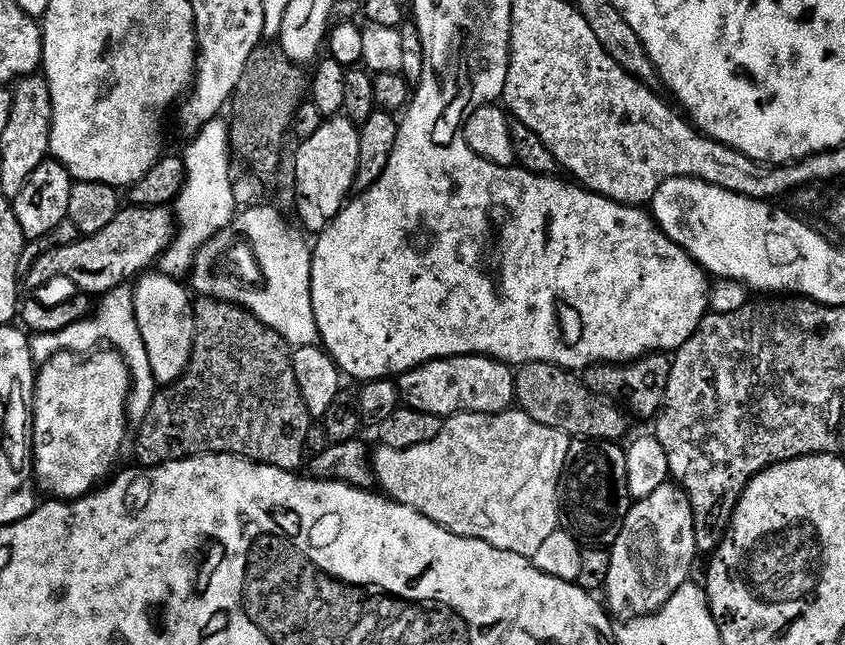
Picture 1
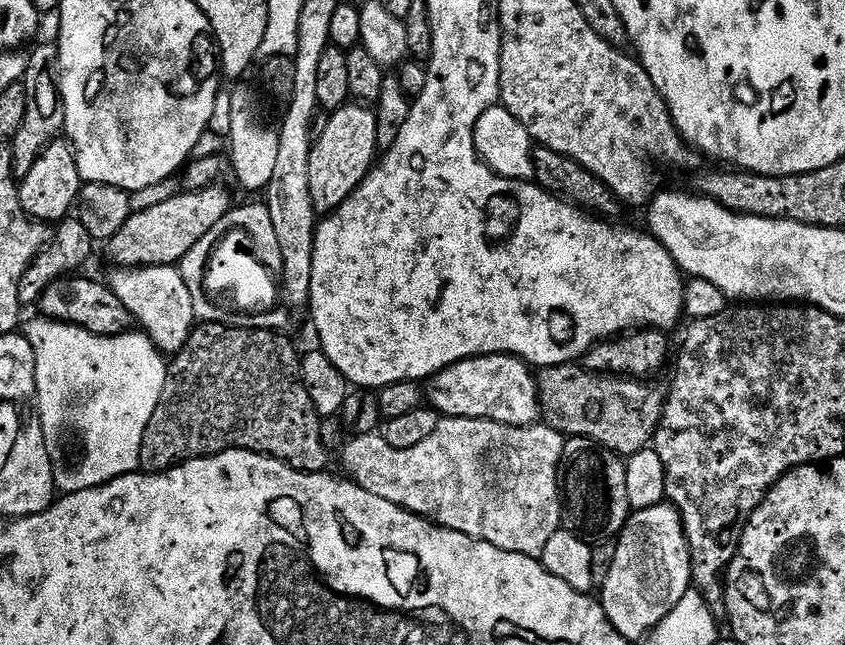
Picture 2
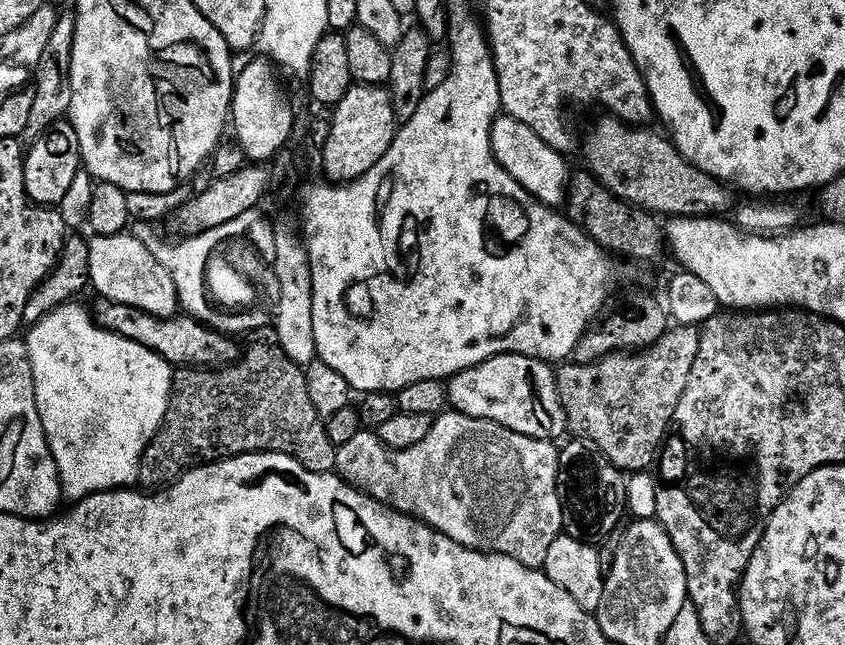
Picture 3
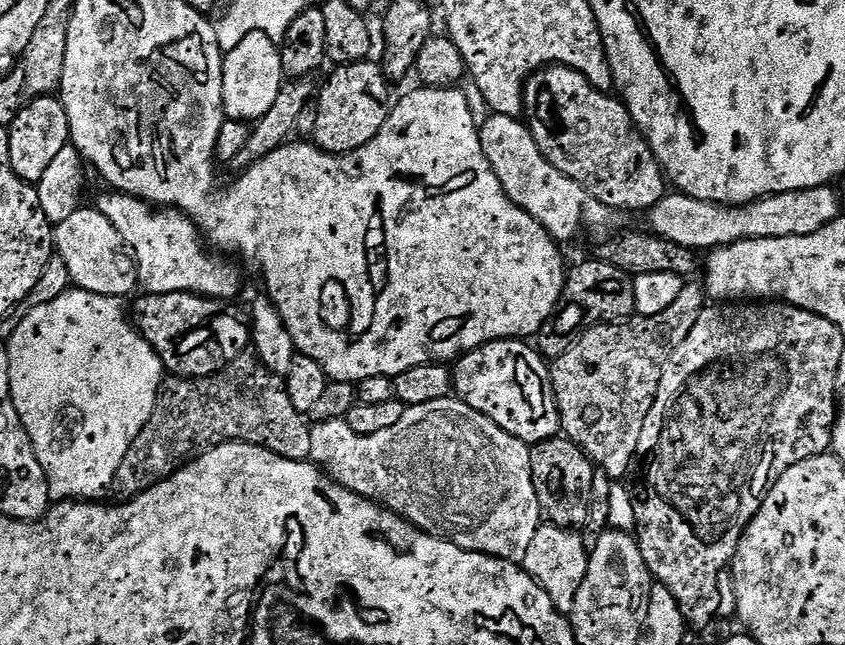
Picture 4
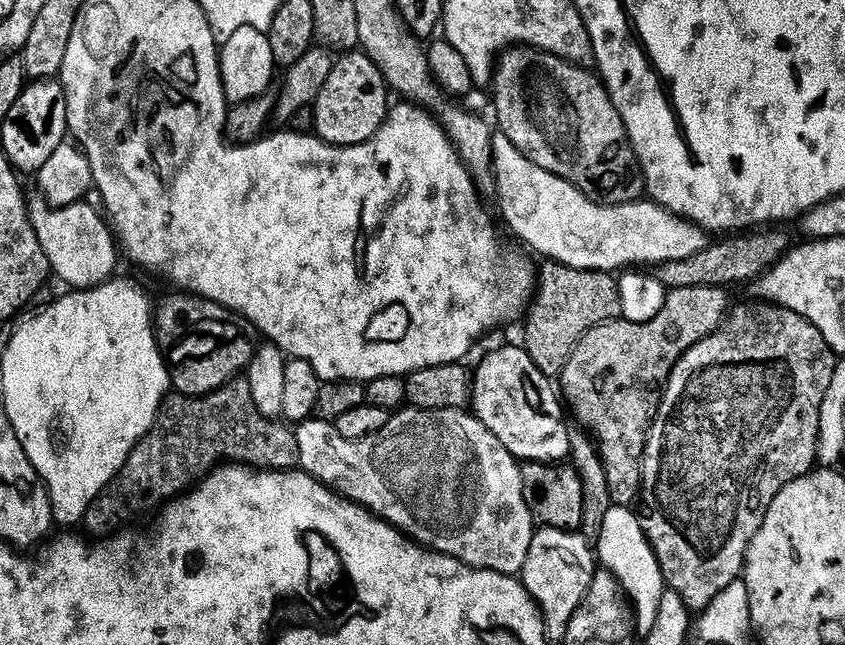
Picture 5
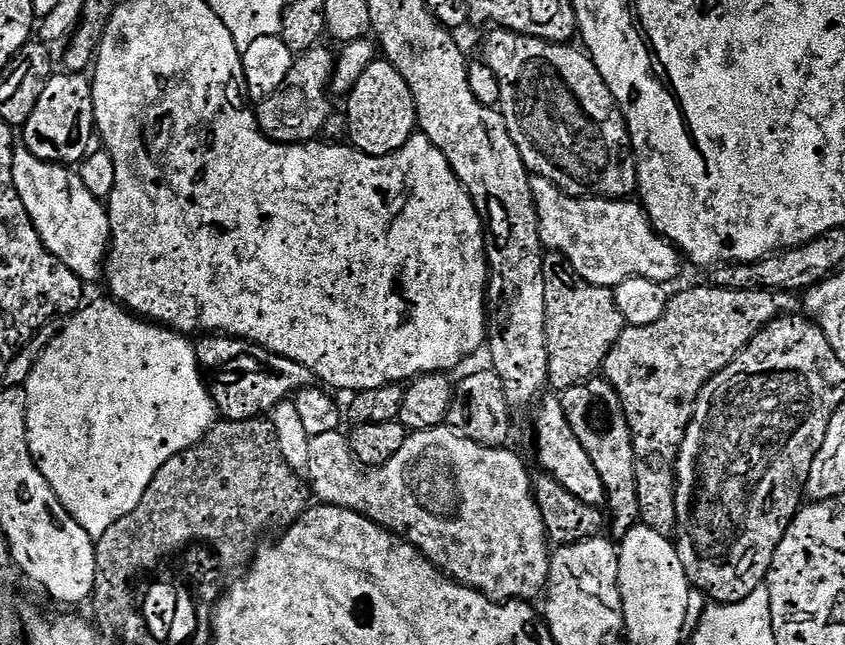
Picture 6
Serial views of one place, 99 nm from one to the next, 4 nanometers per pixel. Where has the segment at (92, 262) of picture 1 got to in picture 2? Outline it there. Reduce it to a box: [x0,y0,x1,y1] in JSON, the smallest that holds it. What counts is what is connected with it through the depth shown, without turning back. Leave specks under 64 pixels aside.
[106,186,230,270]

